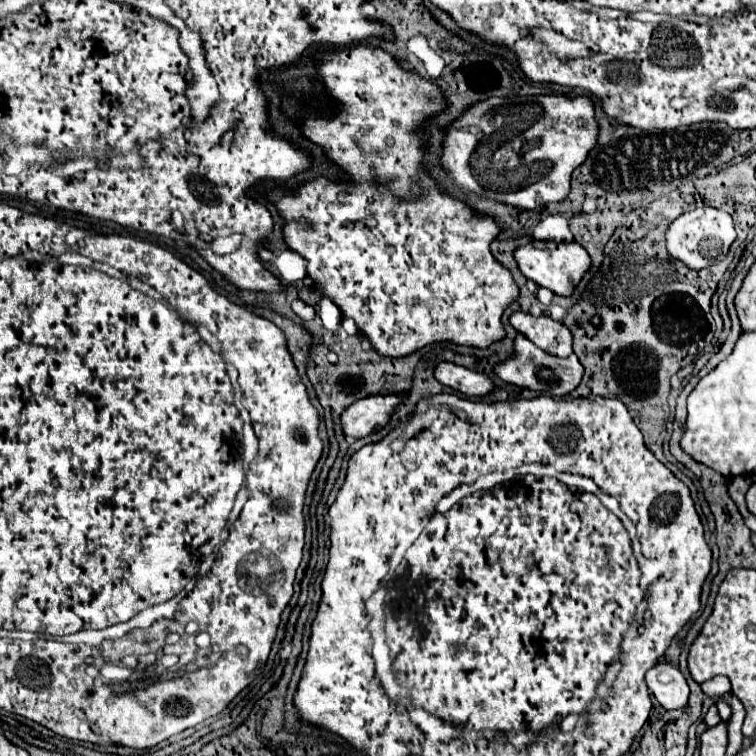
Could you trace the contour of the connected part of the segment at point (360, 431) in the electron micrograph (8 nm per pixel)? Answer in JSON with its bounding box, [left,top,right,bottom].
[341,395,401,439]

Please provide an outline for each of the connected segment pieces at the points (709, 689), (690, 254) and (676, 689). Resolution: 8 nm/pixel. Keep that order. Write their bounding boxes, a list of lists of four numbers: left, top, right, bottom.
[[701,677,731,699],[667,207,735,269],[647,663,689,709]]

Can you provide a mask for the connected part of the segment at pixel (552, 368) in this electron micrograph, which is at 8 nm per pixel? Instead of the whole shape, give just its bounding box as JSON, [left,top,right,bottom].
[495,335,583,397]

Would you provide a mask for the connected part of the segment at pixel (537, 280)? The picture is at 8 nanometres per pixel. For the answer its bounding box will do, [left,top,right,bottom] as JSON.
[515,241,591,297]

